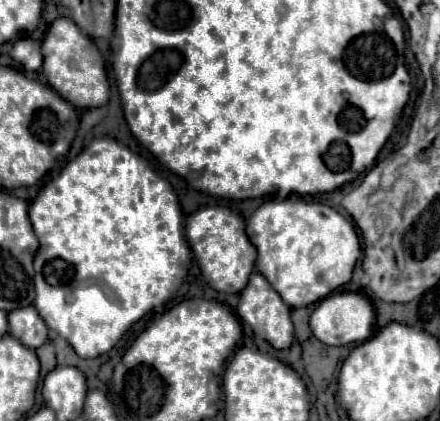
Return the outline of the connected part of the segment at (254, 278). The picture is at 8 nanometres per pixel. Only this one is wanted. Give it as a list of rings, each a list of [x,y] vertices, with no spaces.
[[[261,272],[251,274],[247,288],[241,292],[241,302],[239,302],[237,314],[243,322],[247,322],[253,328],[253,332],[257,336],[265,338],[273,348],[283,350],[283,348],[291,346],[291,342],[293,342],[291,308],[281,300],[281,296],[273,290],[273,286],[267,282],[267,278]]]

